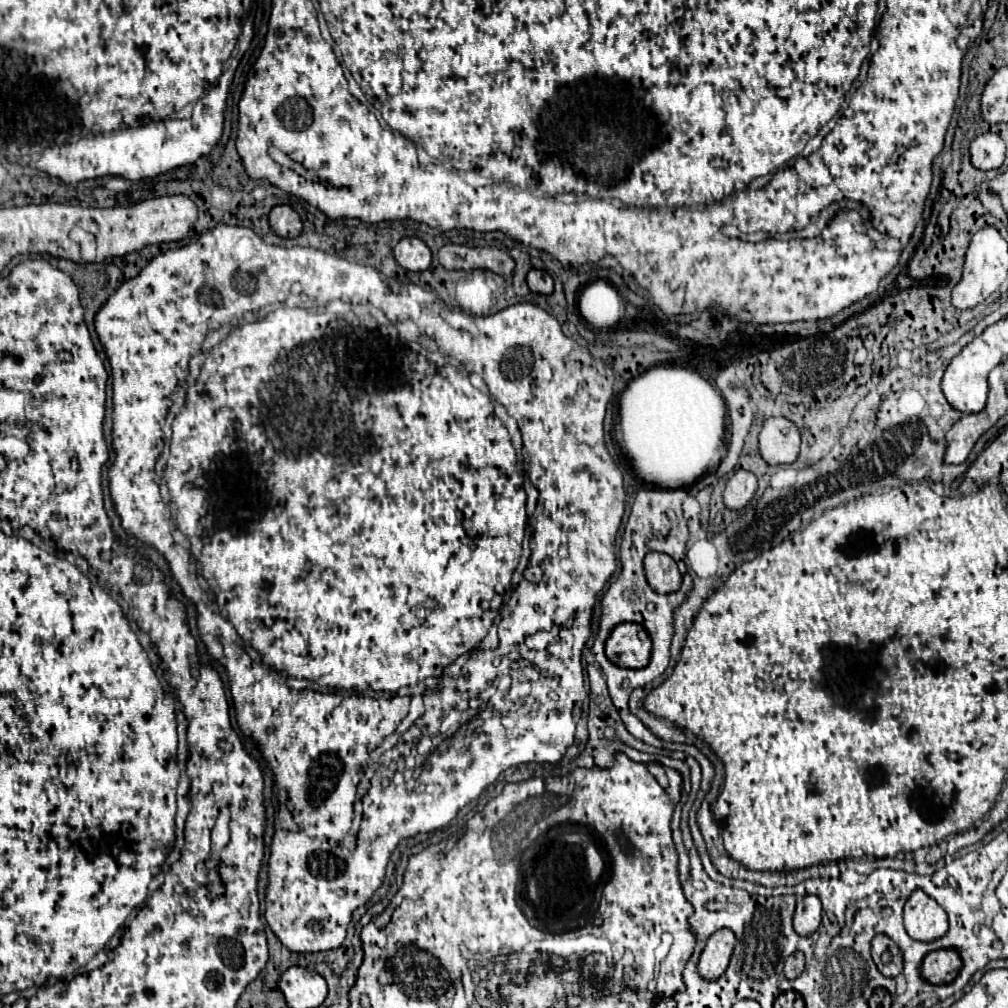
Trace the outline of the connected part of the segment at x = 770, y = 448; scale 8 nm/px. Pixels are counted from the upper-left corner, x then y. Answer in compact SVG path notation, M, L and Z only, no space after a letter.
M770 417L760 431L760 455L768 465L794 463L800 451L800 433L784 417Z

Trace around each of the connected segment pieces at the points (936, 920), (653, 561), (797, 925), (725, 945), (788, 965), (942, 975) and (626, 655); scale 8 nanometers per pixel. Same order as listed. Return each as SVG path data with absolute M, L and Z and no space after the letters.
M916 889L904 905L904 927L916 941L936 941L948 931L946 911L924 891Z
M648 553L644 557L644 575L656 593L672 593L682 583L682 575L674 559L664 553Z
M806 895L804 899L800 899L794 913L794 931L802 937L812 935L820 927L820 919L822 919L820 913L822 913L822 905L816 895Z
M720 929L716 931L708 941L706 947L696 963L698 975L706 981L716 981L724 975L728 963L730 963L730 955L734 949L734 933L728 929Z
M796 951L796 953L792 953L792 955L786 959L786 963L784 963L784 977L792 981L792 979L796 979L802 971L804 971L804 955L802 955L800 951Z
M944 949L944 951L934 951L928 953L922 961L922 979L932 983L932 985L946 985L952 983L960 971L962 963L956 951Z
M620 623L612 629L606 639L606 657L618 667L640 669L650 663L652 643L650 639L640 639L638 623Z

